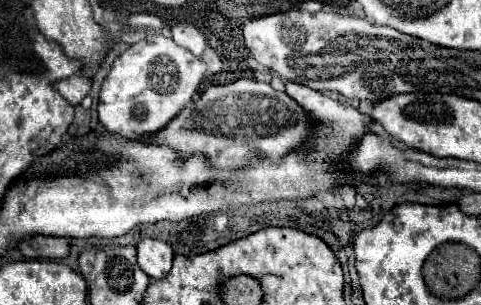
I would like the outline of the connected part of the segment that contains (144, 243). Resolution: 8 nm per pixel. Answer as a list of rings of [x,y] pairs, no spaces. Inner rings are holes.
[[[145,238],[137,244],[137,262],[141,270],[151,276],[151,278],[163,278],[171,270],[171,260],[173,260],[173,250],[167,242],[163,240],[153,240]]]

